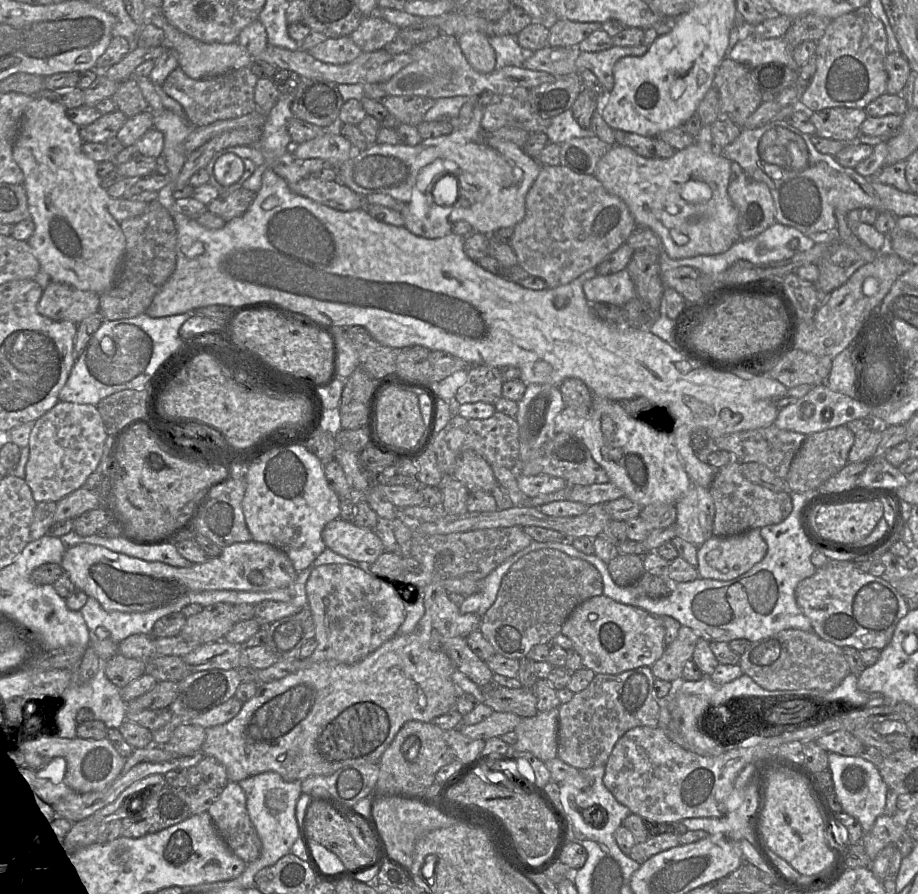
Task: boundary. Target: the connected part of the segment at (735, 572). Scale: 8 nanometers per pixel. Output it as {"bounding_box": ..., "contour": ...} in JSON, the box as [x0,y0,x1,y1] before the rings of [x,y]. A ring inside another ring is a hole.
{"bounding_box":[697,528,768,581],"contour":[[[760,528],[733,536],[712,536],[697,549],[699,577],[721,581],[737,578],[759,563],[765,557],[767,549],[768,546],[760,534]]]}

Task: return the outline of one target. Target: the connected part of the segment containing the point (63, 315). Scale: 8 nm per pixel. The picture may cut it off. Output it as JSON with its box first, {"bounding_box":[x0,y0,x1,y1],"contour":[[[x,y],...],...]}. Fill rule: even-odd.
{"bounding_box":[37,281,100,324],"contour":[[[51,281],[43,290],[37,305],[38,312],[55,321],[71,321],[79,324],[99,311],[100,295],[79,290],[69,284]]]}

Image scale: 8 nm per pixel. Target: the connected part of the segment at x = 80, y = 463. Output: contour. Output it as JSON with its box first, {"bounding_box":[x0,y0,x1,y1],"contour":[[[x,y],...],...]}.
{"bounding_box":[24,401,107,503],"contour":[[[59,401],[38,418],[29,437],[29,459],[24,477],[36,503],[57,503],[83,487],[99,465],[107,437],[97,405]]]}

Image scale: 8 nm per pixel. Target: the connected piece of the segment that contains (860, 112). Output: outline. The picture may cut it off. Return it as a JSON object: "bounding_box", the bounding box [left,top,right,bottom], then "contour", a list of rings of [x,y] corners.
{"bounding_box":[810,107,867,143],"contour":[[[833,107],[812,113],[810,120],[817,136],[853,143],[858,140],[860,127],[867,117],[864,109]]]}

